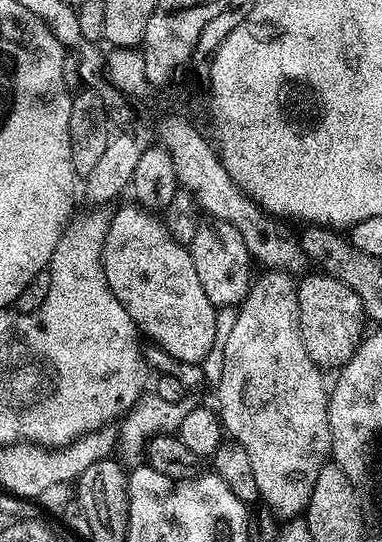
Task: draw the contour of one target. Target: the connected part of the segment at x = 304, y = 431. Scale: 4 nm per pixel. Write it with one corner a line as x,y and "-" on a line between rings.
262,270
262,273
253,277
250,293
241,304
237,305
236,313
238,317
234,320
234,325
230,328
230,333
226,336
226,345
222,348
222,377
218,380
218,404
216,411
222,417
223,429
228,433
229,439
235,440
240,446
244,446
244,451
248,453
248,458
252,462
252,471
256,473
256,486
261,503
270,508
275,516
279,518
294,518
305,513
306,504
310,501
312,486
316,480
316,474
322,469
322,465
327,463
331,455
330,450
330,405
328,403
328,380
324,377
323,369
318,367
312,358
308,358
308,350
304,350
304,338
300,338
300,326
298,325
298,290
295,277
286,270

